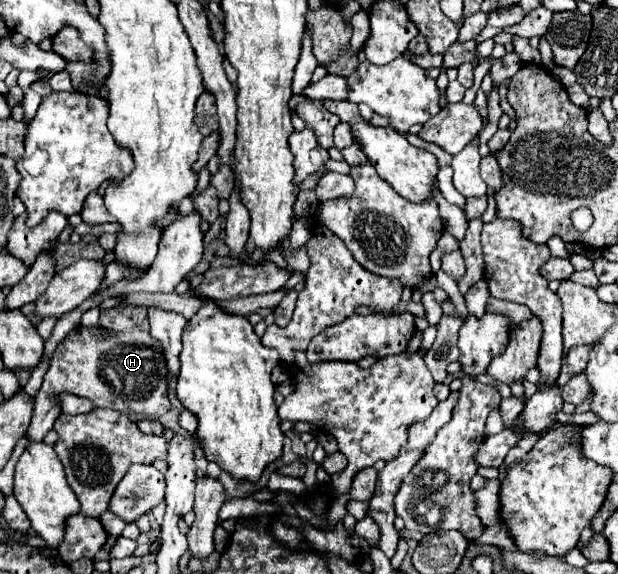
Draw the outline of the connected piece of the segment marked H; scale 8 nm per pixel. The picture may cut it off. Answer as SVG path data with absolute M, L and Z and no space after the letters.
M119 304L109 310L101 310L101 326L111 330L109 338L101 338L95 332L77 326L55 348L43 386L35 396L35 412L27 430L29 444L43 442L45 434L53 428L61 414L55 396L61 392L89 398L97 408L113 408L125 414L137 412L151 420L163 416L171 408L165 384L167 366L161 344L157 344L149 334L147 308Z

